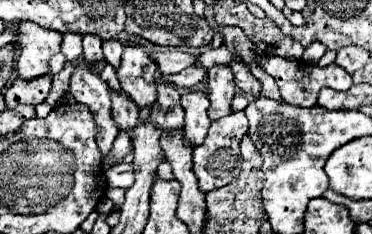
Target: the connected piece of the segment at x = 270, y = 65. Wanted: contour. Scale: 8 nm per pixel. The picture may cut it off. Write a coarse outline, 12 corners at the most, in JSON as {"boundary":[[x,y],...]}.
{"boundary":[[256,55],[274,77],[282,101],[314,107],[318,91],[348,91],[338,65],[318,67],[274,55]]}

